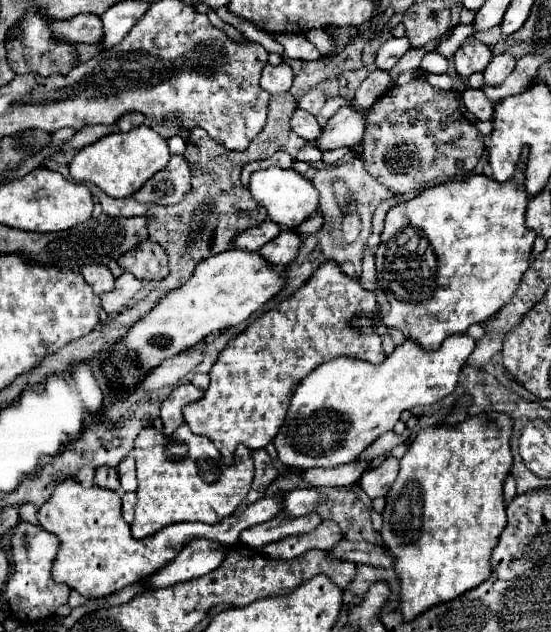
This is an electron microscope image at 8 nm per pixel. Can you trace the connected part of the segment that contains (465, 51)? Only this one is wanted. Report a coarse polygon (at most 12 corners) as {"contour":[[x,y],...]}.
{"contour":[[475,37],[455,51],[455,69],[469,77],[491,61],[487,45]]}

